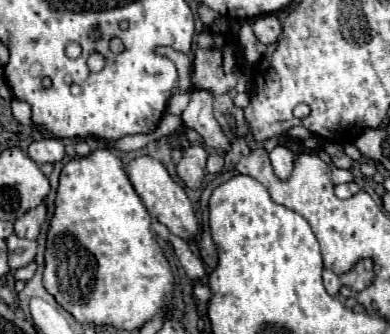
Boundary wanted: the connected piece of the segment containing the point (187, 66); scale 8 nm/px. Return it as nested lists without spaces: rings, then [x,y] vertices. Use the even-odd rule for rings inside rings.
[[[159,48],[157,52],[175,62],[175,66],[179,70],[179,90],[185,92],[187,88],[191,88],[191,56],[179,54],[177,50],[169,50],[169,48]]]

